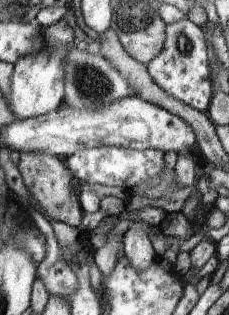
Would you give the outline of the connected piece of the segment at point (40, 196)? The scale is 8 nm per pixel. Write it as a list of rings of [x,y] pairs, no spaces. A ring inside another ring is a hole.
[[[21,153],[18,160],[18,170],[33,198],[37,199],[37,202],[43,206],[45,212],[53,220],[79,227],[83,212],[81,212],[82,206],[79,206],[80,198],[77,198],[77,192],[75,192],[74,174],[63,164],[61,157],[45,153]]]

